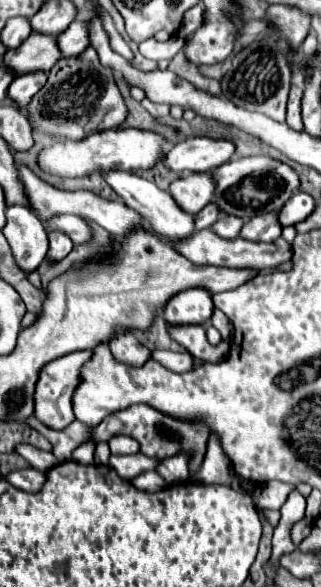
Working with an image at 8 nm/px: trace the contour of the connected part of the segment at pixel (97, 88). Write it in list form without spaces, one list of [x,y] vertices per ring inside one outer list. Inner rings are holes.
[[[92,47],[74,59],[58,59],[48,71],[48,83],[26,107],[34,133],[42,137],[86,137],[96,131],[116,129],[126,119],[126,113],[128,109],[112,79],[112,71],[100,65]]]

